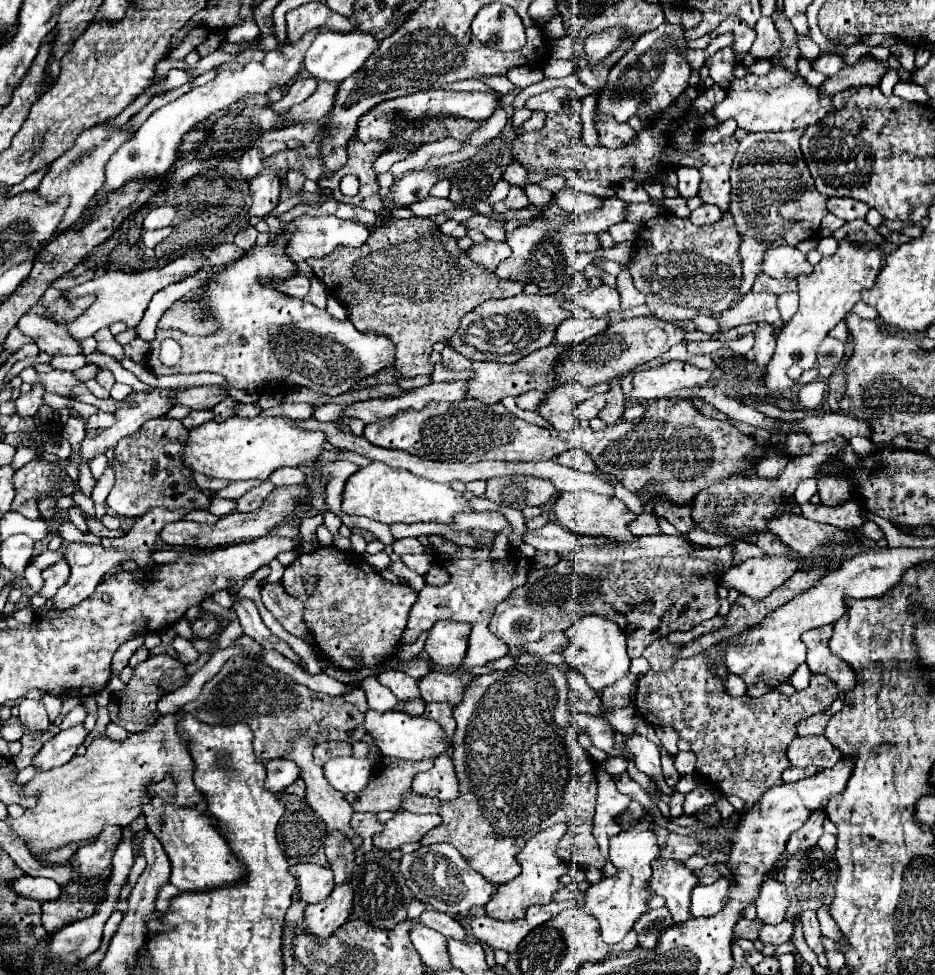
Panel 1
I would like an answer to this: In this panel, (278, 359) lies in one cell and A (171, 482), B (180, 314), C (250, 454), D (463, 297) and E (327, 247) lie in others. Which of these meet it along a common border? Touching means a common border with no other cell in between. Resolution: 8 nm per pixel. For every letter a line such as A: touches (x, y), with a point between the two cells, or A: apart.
A: apart
B: touches (197, 335)
C: apart
D: touches (376, 333)
E: touches (285, 247)

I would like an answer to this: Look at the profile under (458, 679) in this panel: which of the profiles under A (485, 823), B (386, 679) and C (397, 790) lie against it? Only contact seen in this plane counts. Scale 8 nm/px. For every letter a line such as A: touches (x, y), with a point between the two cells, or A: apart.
A: touches (463, 692)
B: touches (418, 688)
C: apart

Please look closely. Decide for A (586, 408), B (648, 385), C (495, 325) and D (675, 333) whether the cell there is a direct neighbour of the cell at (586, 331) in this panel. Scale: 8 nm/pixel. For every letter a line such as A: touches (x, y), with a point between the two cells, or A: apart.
A: apart
B: apart
C: touches (556, 328)
D: touches (593, 336)

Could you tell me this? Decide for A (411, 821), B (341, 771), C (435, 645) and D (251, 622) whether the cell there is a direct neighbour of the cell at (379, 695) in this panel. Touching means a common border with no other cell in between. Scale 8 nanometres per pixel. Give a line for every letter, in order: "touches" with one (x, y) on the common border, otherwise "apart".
A: apart
B: apart
C: apart
D: apart

